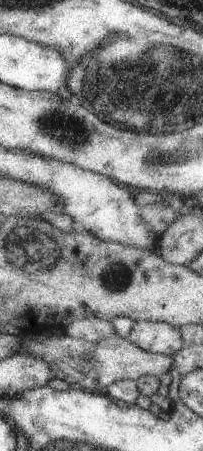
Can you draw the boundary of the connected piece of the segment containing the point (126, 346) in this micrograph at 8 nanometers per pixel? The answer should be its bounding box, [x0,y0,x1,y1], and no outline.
[17,335,173,395]

